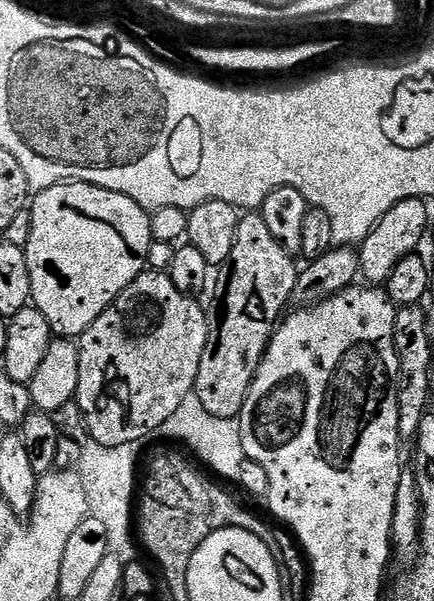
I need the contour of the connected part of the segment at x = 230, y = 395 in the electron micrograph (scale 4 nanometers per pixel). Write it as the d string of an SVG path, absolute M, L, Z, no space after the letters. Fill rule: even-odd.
M259 214L241 215L238 222L238 234L234 234L234 250L230 250L230 258L219 269L220 277L215 277L216 305L208 316L208 341L202 354L202 362L198 362L198 378L194 392L202 400L202 405L214 416L224 420L235 420L244 408L246 398L250 394L250 386L258 374L258 366L268 352L268 344L272 333L276 331L289 307L292 291L296 285L298 267L293 253L286 249L270 234L266 222Z

